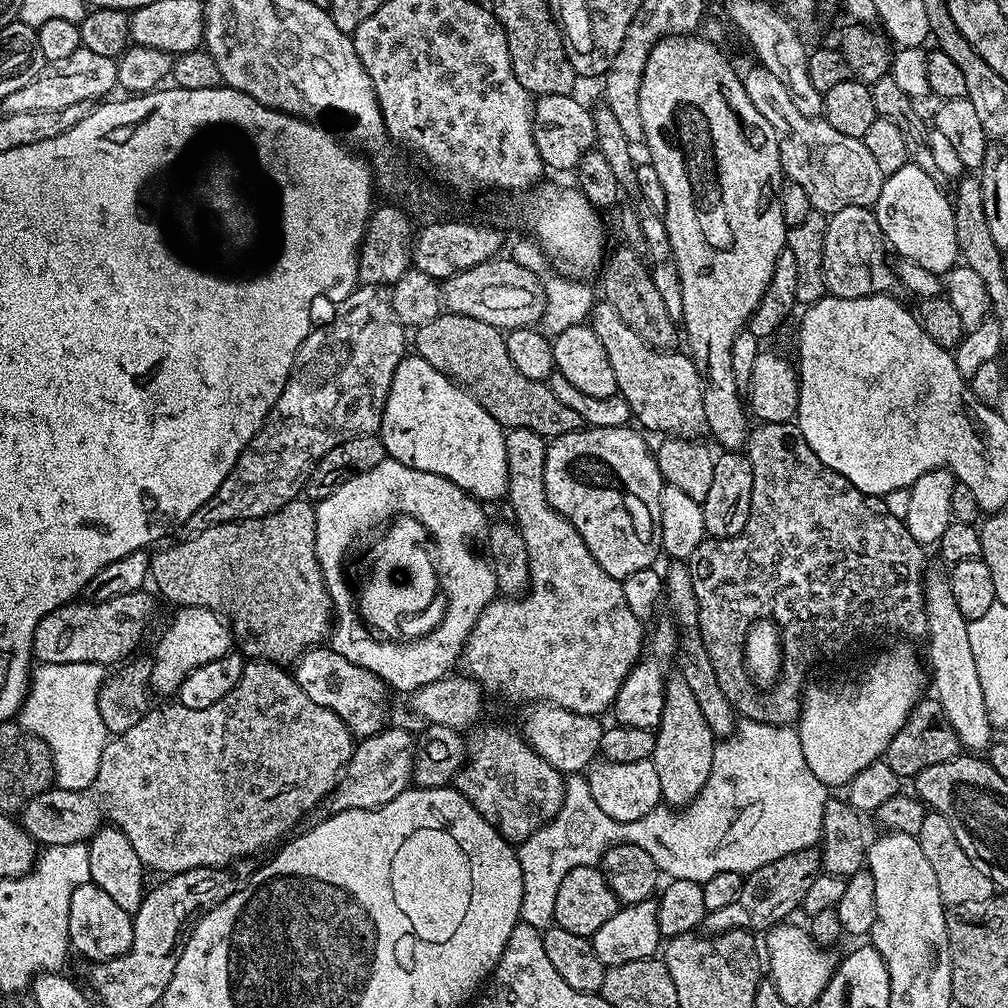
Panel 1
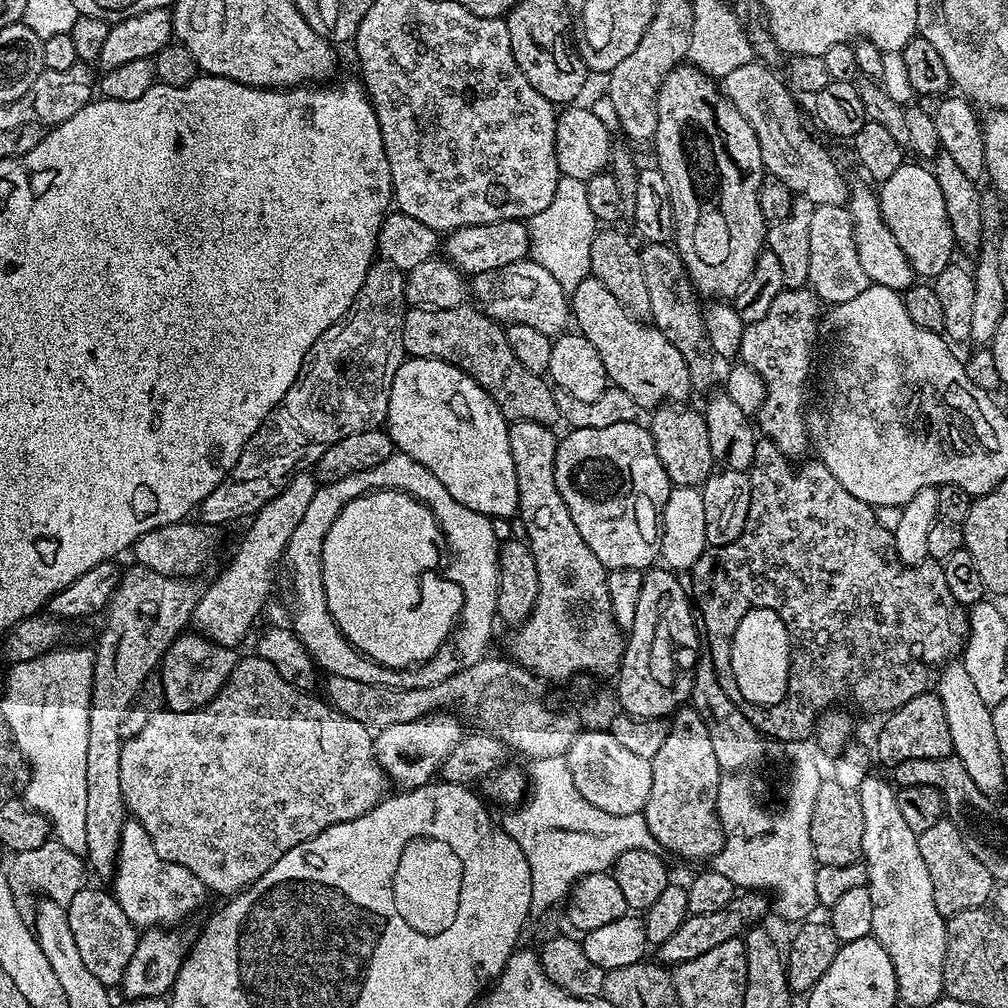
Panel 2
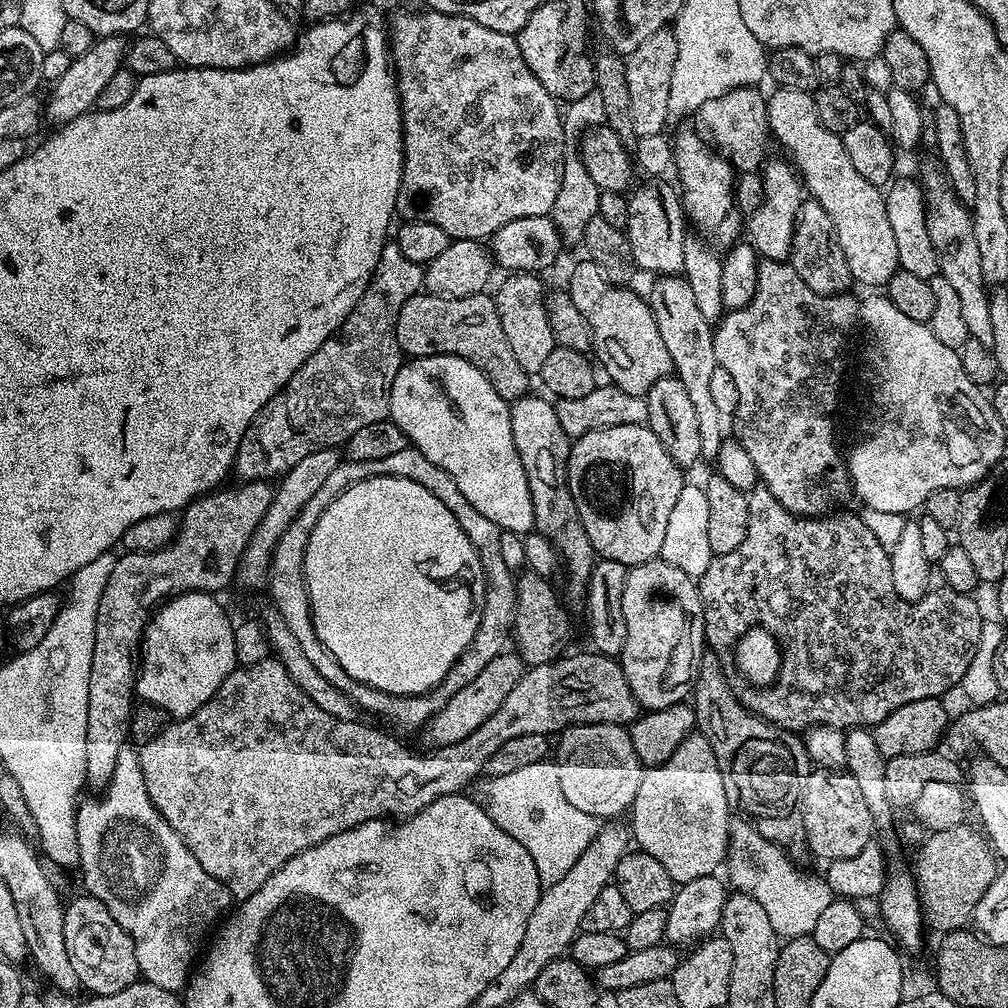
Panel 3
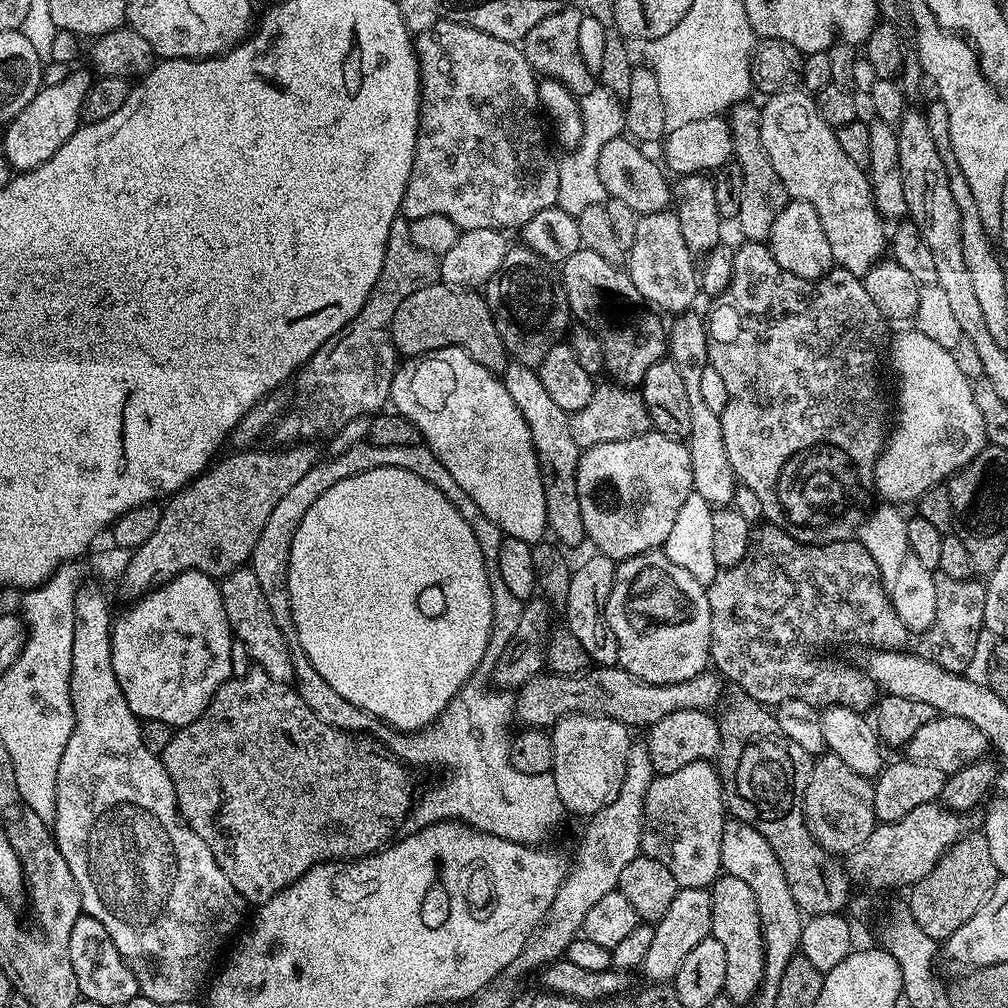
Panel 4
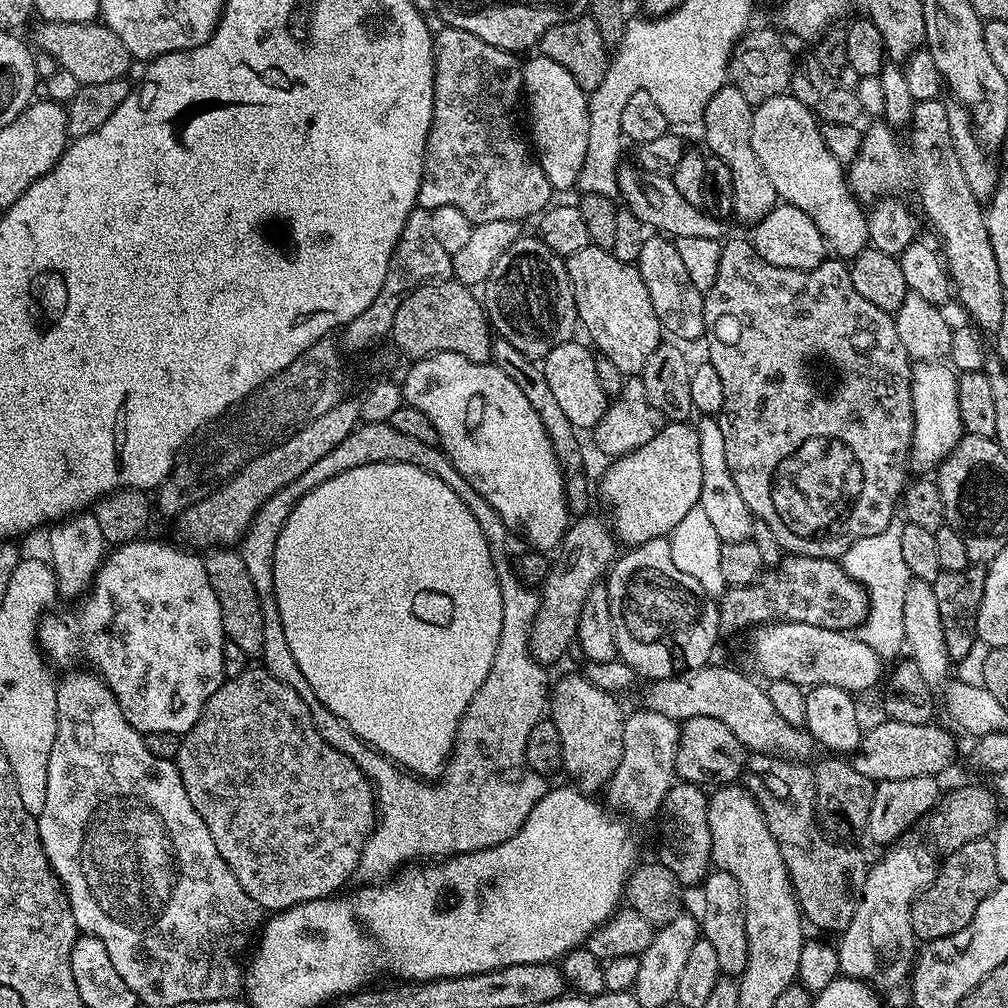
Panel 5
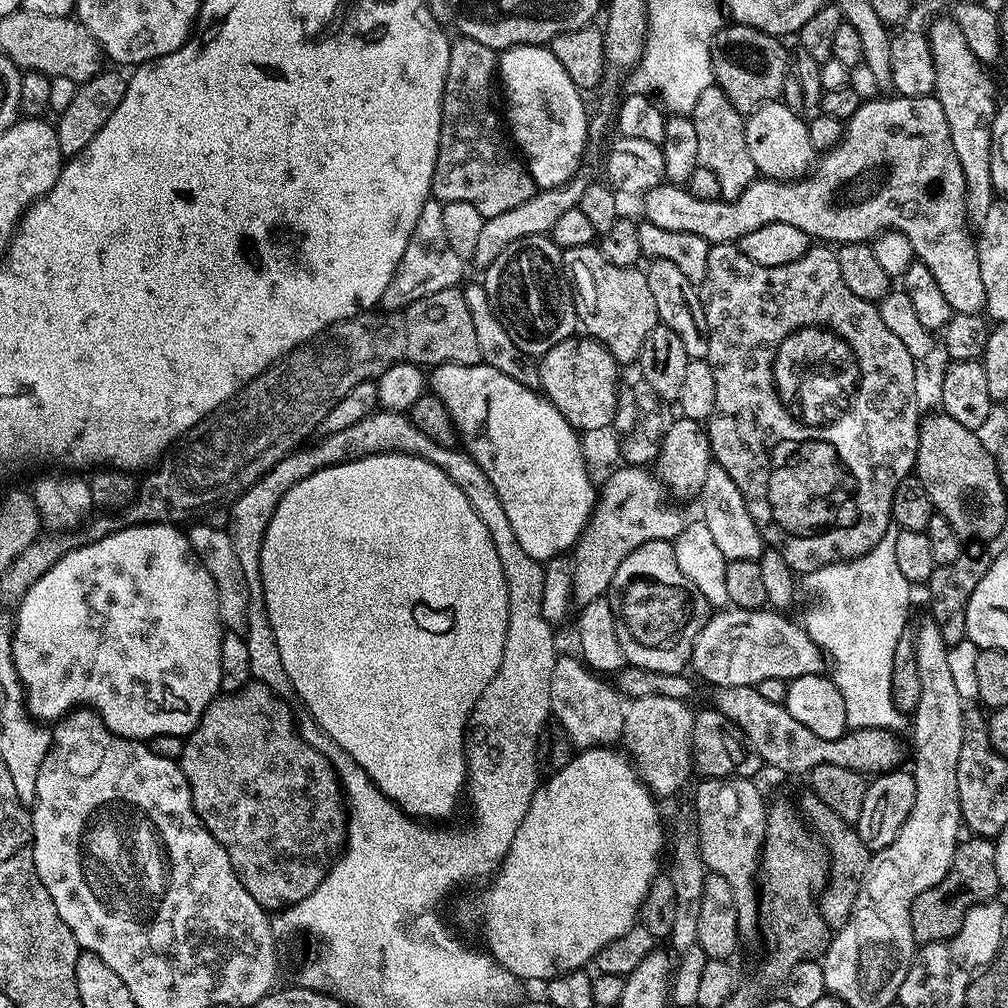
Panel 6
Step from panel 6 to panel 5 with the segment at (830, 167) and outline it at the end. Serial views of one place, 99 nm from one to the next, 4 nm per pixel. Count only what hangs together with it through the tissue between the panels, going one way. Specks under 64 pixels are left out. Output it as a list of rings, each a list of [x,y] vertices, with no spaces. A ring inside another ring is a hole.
[[[935,98],[917,103],[906,132],[908,148],[900,145],[896,137],[899,135],[891,127],[880,122],[873,123],[876,125],[864,132],[858,154],[847,165],[848,187],[864,206],[881,198],[903,197],[903,192],[916,192],[916,200],[925,218],[940,235],[939,247],[955,299],[957,296],[961,306],[976,319],[974,324],[977,329],[994,330],[998,322],[1002,322],[1006,286],[998,278],[998,264],[994,262],[994,250],[990,250],[982,204],[966,182],[966,174],[950,134],[948,109],[945,101],[941,100]],[[617,167],[616,187],[621,201],[626,203],[627,211],[633,212],[649,229],[669,238],[714,238],[720,240],[725,235],[721,217],[712,216],[703,207],[686,202],[682,194],[678,194],[678,186],[674,186],[671,175],[659,176],[653,172],[645,172],[639,167]]]

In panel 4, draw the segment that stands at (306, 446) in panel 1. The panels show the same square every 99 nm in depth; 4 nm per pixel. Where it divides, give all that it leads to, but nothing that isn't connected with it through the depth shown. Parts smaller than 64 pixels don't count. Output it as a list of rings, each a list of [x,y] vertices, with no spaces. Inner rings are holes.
[[[397,218],[390,226],[390,238],[382,262],[382,274],[378,274],[378,282],[374,282],[374,290],[370,290],[362,310],[358,310],[356,317],[346,322],[346,326],[342,326],[338,334],[331,336],[308,359],[307,364],[295,377],[296,409],[293,410],[288,424],[292,427],[296,438],[304,442],[315,441],[317,439],[315,436],[330,438],[335,432],[342,430],[346,422],[359,416],[372,416],[379,413],[389,403],[392,394],[392,379],[398,367],[398,353],[392,341],[394,310],[398,310],[400,303],[410,294],[414,294],[414,290],[422,290],[439,280],[440,262],[437,256],[419,248],[412,239],[411,223],[403,218]]]

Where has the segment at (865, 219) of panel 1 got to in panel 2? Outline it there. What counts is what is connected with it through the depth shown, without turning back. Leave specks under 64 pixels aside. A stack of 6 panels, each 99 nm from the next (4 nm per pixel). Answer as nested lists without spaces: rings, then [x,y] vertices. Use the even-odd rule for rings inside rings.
[[[816,205],[814,218],[810,218],[810,270],[808,284],[817,300],[831,306],[858,298],[869,286],[868,275],[862,270],[852,240],[854,226],[852,213],[845,205]]]

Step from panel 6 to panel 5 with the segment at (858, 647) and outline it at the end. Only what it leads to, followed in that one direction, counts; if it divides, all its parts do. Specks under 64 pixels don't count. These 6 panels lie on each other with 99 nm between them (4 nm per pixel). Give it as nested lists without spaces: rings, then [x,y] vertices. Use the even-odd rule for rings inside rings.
[[[892,519],[880,534],[870,538],[858,538],[849,546],[842,557],[844,572],[858,581],[868,593],[868,617],[858,629],[859,639],[873,648],[881,658],[896,658],[905,647],[902,630],[902,601],[906,598],[906,586],[910,579],[906,562],[902,559],[902,530],[904,524]],[[900,652],[900,653],[899,653]]]

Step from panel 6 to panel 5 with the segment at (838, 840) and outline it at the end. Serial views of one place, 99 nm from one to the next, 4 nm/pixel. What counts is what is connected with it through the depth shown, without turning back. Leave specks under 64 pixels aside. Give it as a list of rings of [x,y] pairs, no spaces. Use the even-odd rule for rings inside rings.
[[[752,754],[746,760],[746,787],[770,826],[770,834],[774,834],[774,842],[778,842],[778,850],[782,854],[782,862],[786,862],[788,877],[792,880],[792,889],[796,892],[796,900],[800,903],[801,913],[809,925],[821,928],[824,932],[839,934],[850,926],[850,918],[854,918],[856,903],[860,901],[860,891],[866,882],[866,874],[870,867],[867,860],[848,842],[835,844],[824,837],[822,829],[816,825],[818,809],[816,807],[816,773],[804,762],[793,762],[775,754]]]

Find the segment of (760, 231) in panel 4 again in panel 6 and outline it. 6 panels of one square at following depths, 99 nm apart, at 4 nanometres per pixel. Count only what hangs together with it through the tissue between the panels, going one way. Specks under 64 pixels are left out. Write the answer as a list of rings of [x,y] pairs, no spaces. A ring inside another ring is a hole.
[[[713,82],[694,102],[694,110],[690,113],[694,122],[694,134],[698,134],[699,167],[710,170],[718,178],[720,195],[725,200],[733,200],[757,179],[754,158],[750,158],[750,150],[746,146],[746,123],[741,109],[733,104],[732,99]]]

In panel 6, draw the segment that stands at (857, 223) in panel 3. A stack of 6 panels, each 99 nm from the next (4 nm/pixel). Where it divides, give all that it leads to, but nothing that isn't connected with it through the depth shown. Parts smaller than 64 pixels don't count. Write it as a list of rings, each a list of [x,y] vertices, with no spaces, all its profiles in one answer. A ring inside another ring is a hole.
[[[765,102],[759,105],[747,117],[744,129],[750,158],[754,158],[754,166],[761,177],[795,180],[813,167],[814,150],[810,146],[805,117],[794,114],[794,110],[790,110],[783,102]]]

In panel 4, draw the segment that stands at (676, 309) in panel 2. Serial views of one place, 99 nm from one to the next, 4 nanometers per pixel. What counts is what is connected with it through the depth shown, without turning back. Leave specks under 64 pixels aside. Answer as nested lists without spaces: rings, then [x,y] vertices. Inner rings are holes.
[[[689,310],[677,315],[676,320],[666,332],[666,356],[678,366],[678,375],[686,385],[686,398],[690,398],[690,434],[686,438],[690,454],[690,470],[692,471],[692,486],[706,502],[714,506],[732,504],[734,490],[737,486],[736,475],[732,473],[730,458],[726,458],[726,442],[722,438],[722,422],[720,413],[706,407],[706,401],[698,391],[702,379],[702,370],[710,367],[708,363],[708,330],[703,319],[695,316],[695,311]]]

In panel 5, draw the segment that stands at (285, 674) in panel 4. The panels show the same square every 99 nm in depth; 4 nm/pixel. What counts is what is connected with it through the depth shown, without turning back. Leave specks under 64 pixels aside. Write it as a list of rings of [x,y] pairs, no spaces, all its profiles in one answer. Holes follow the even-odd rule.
[[[217,546],[211,549],[203,557],[203,561],[210,585],[222,606],[222,626],[227,643],[238,646],[250,658],[259,657],[264,619],[260,613],[258,590],[254,590],[254,582],[250,578],[250,570],[246,570],[246,562],[242,562],[239,551],[232,546]]]

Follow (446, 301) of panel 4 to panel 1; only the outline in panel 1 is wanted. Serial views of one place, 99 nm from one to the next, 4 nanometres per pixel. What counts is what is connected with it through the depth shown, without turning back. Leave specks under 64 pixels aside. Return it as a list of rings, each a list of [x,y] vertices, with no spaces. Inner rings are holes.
[[[444,310],[434,322],[426,322],[426,326],[415,329],[414,336],[415,355],[430,362],[434,370],[446,373],[456,387],[469,392],[501,428],[534,430],[539,436],[555,438],[585,427],[583,418],[570,410],[570,406],[558,402],[545,381],[531,380],[514,370],[514,362],[510,362],[506,350],[505,333],[490,326],[490,322],[478,322],[478,318],[466,318]]]

